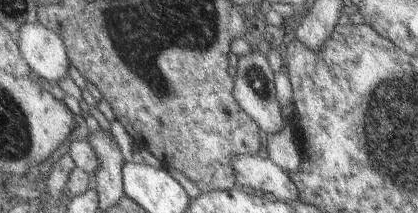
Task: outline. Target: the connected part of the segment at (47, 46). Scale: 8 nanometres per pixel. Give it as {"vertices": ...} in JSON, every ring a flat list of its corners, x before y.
{"vertices":[[41,21,37,23,25,23,19,29,20,49,25,57,26,63,34,74,41,81,53,82,53,80,61,80,67,76,69,72,69,56,65,50,65,44,61,40,58,32,45,26]]}

